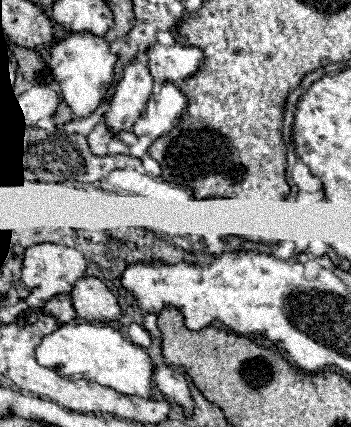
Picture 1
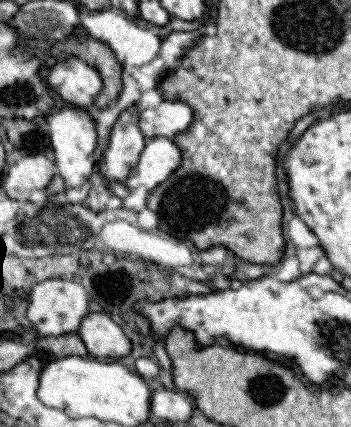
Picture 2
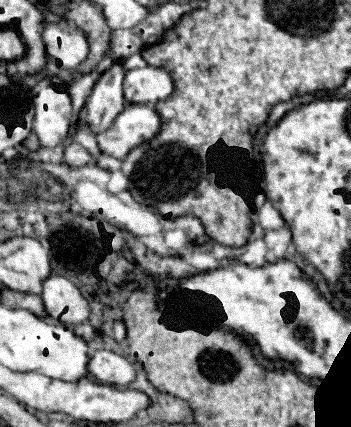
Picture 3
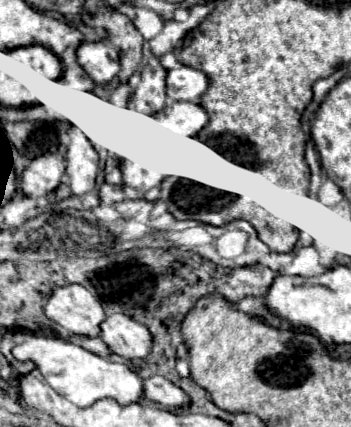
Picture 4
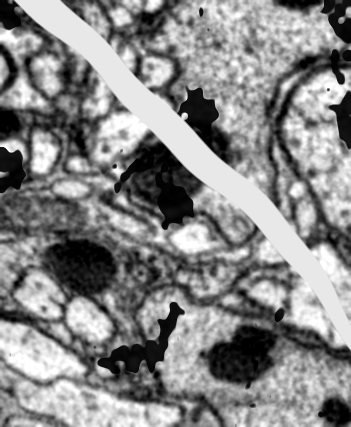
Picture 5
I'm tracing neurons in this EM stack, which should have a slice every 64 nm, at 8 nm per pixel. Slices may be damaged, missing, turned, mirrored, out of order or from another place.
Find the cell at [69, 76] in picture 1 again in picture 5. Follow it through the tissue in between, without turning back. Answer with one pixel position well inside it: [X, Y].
[44, 147]

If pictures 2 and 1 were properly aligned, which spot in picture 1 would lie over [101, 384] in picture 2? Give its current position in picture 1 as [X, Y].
[94, 349]

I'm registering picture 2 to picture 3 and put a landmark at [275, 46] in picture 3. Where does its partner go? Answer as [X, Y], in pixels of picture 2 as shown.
[288, 63]

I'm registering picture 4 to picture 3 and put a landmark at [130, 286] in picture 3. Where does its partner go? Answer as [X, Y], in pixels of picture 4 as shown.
[187, 302]

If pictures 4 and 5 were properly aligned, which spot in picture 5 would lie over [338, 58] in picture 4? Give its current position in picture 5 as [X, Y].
[303, 57]

